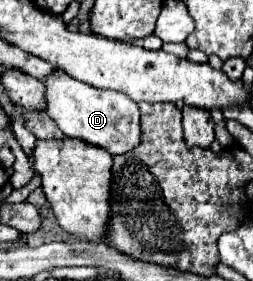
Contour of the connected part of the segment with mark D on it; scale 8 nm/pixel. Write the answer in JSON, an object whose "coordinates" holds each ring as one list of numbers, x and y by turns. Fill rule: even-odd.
{"coordinates":[[54,70,46,80,46,104,48,116,58,124,58,128,68,138,84,140,86,144,98,146,108,150,110,154,118,156,130,152,140,144,140,110,138,104,132,102,128,96,112,90,98,90,84,82,70,78,62,70]]}

